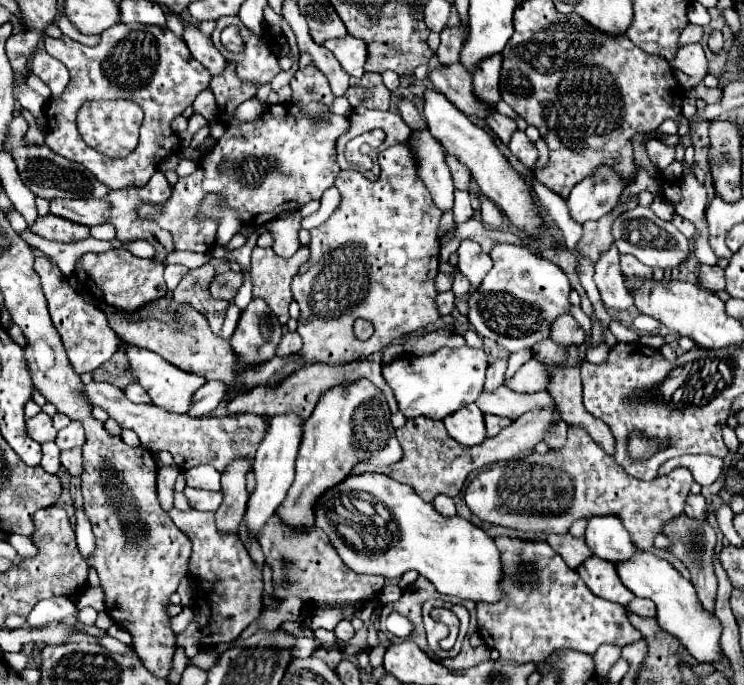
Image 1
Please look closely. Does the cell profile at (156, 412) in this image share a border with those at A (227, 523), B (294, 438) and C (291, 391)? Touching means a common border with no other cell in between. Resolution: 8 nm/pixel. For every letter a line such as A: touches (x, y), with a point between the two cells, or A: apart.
A: touches (234, 459)
B: touches (261, 440)
C: touches (247, 413)

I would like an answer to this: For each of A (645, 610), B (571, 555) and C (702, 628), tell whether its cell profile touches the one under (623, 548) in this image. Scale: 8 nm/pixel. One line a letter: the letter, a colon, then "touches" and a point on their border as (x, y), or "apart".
A: apart
B: touches (588, 545)
C: touches (628, 559)

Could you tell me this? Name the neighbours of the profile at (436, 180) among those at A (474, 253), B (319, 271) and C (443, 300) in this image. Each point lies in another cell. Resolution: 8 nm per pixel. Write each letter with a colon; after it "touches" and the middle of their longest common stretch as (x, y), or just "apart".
A: apart
B: touches (422, 179)
C: apart

